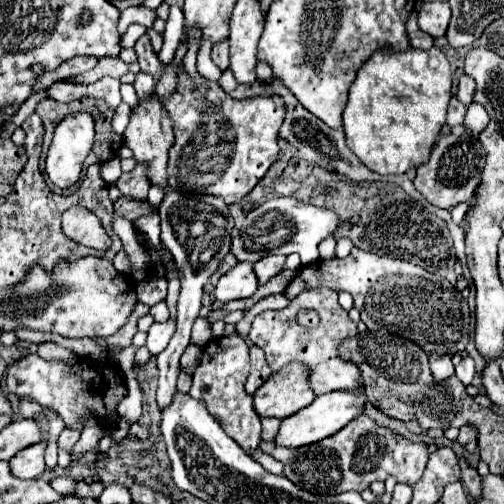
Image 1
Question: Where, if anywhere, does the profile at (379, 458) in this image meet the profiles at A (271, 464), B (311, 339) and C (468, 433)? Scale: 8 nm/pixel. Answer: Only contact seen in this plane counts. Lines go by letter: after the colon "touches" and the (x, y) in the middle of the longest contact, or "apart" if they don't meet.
A: touches (273, 458)
B: apart
C: apart

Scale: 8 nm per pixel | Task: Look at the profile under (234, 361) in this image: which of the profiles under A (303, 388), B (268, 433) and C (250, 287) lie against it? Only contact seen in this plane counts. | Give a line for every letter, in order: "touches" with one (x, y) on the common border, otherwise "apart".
A: touches (254, 407)
B: touches (260, 428)
C: apart

